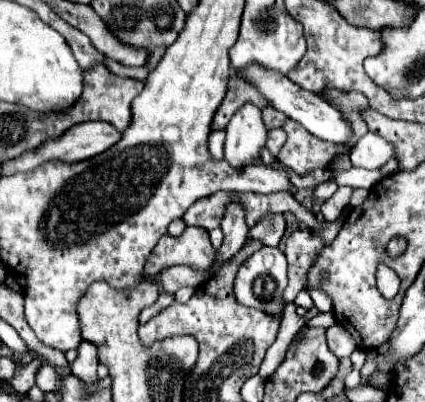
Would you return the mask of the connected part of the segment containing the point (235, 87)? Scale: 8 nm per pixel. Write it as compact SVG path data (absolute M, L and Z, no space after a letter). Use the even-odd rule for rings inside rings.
M230 77L230 83L228 83L228 91L226 91L226 97L224 97L224 103L218 107L218 113L214 115L214 129L222 129L228 125L230 117L238 111L238 107L242 107L242 103L254 103L256 107L266 107L266 99L252 87L248 85L244 79L240 77Z

